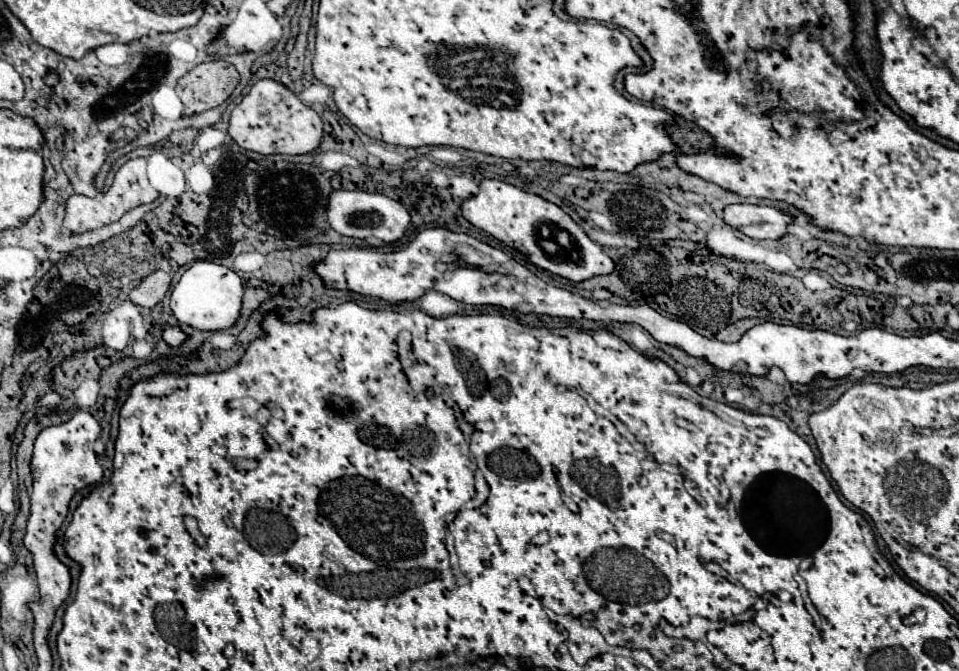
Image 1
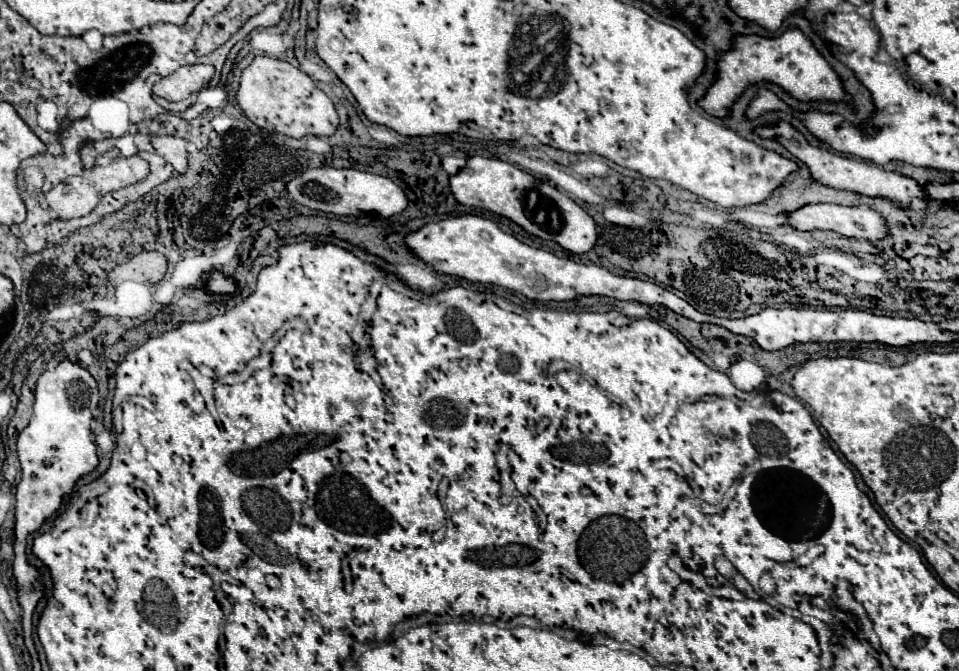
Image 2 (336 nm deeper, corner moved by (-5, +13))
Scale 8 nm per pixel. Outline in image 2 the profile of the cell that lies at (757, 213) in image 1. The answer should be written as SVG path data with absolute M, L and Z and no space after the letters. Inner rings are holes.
M806 204L802 208L796 208L792 212L784 212L786 226L792 226L796 230L832 230L842 236L852 238L866 238L866 240L880 240L888 234L888 226L880 214L876 214L868 206L840 206L840 204Z

